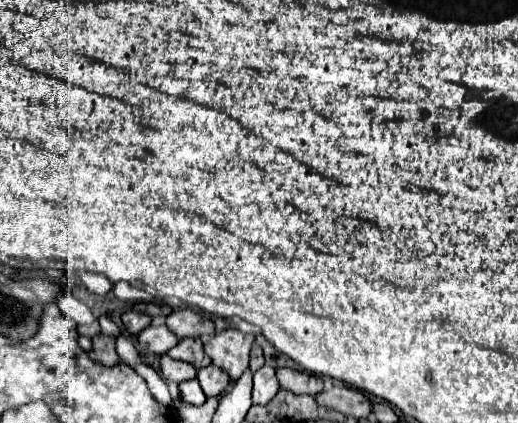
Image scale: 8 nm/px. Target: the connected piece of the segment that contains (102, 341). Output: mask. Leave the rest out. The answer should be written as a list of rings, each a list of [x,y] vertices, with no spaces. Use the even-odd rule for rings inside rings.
[[[98,333],[92,337],[92,351],[88,351],[88,357],[96,363],[102,363],[104,367],[112,367],[122,363],[122,359],[116,353],[116,337]]]

